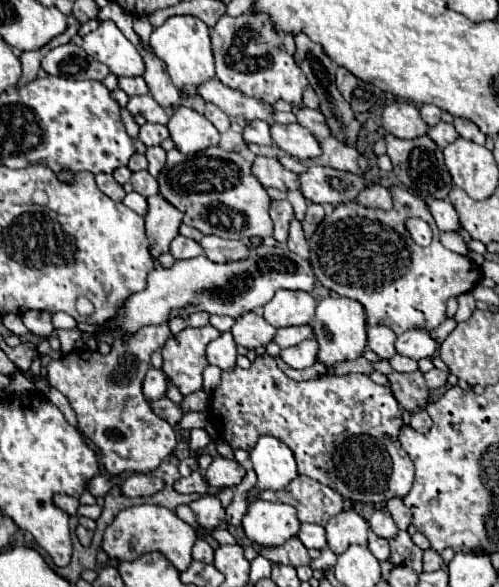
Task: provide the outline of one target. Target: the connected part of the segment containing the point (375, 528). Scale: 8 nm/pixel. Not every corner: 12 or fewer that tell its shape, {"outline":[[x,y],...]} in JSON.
{"outline":[[385,509],[375,511],[367,523],[383,539],[397,535],[397,525]]}

